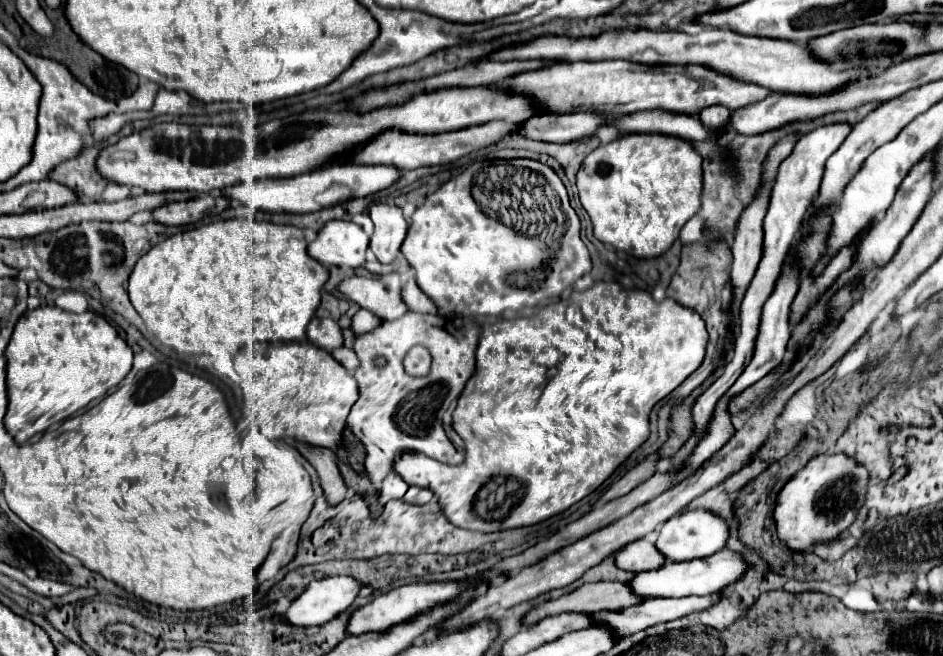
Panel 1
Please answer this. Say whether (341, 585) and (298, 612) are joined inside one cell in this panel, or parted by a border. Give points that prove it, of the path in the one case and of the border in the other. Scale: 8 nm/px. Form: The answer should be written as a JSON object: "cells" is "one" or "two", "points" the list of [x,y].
{"cells":"one","points":[[327,593]]}

